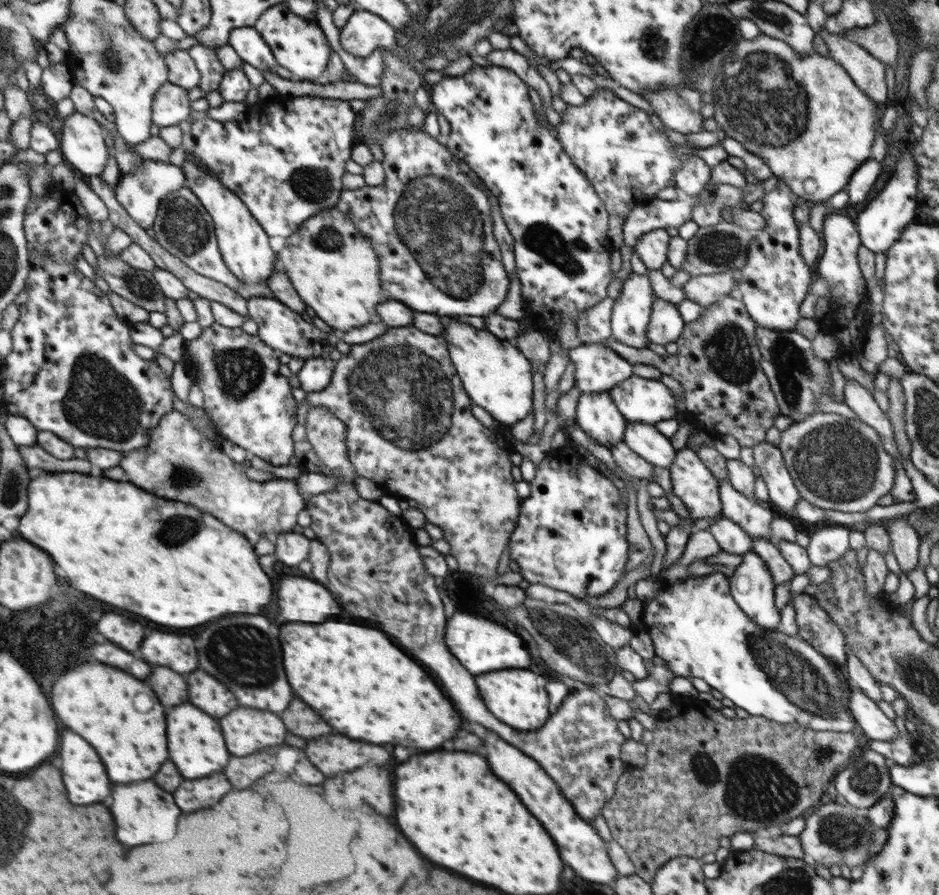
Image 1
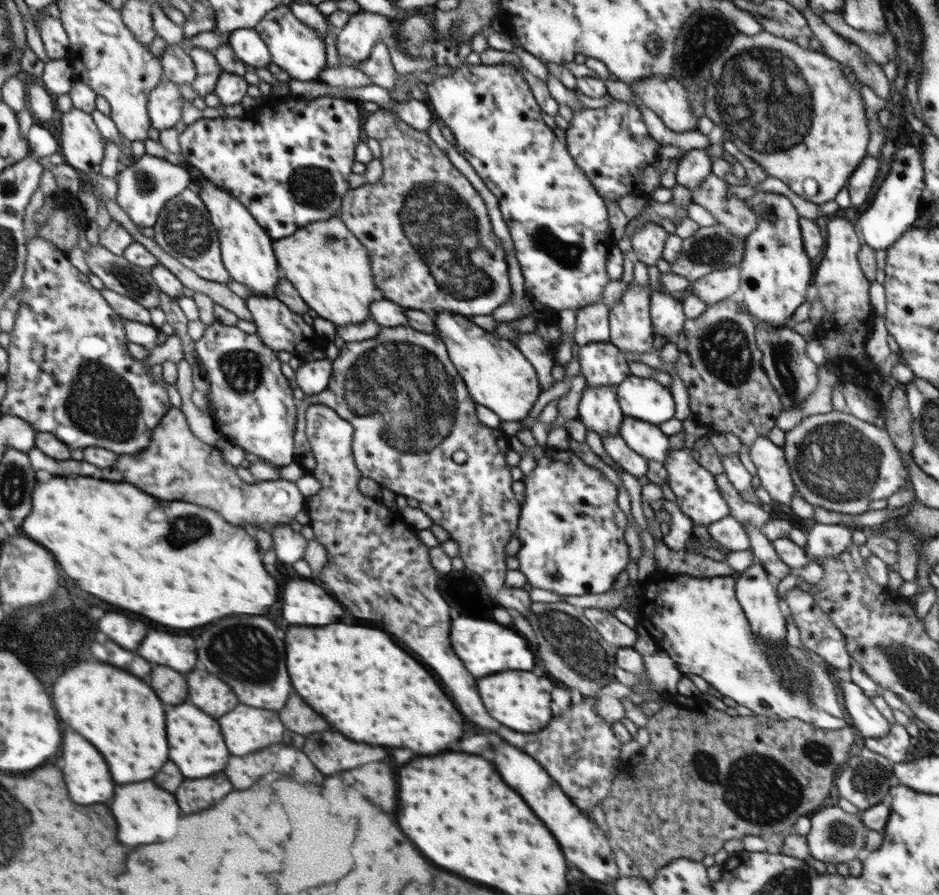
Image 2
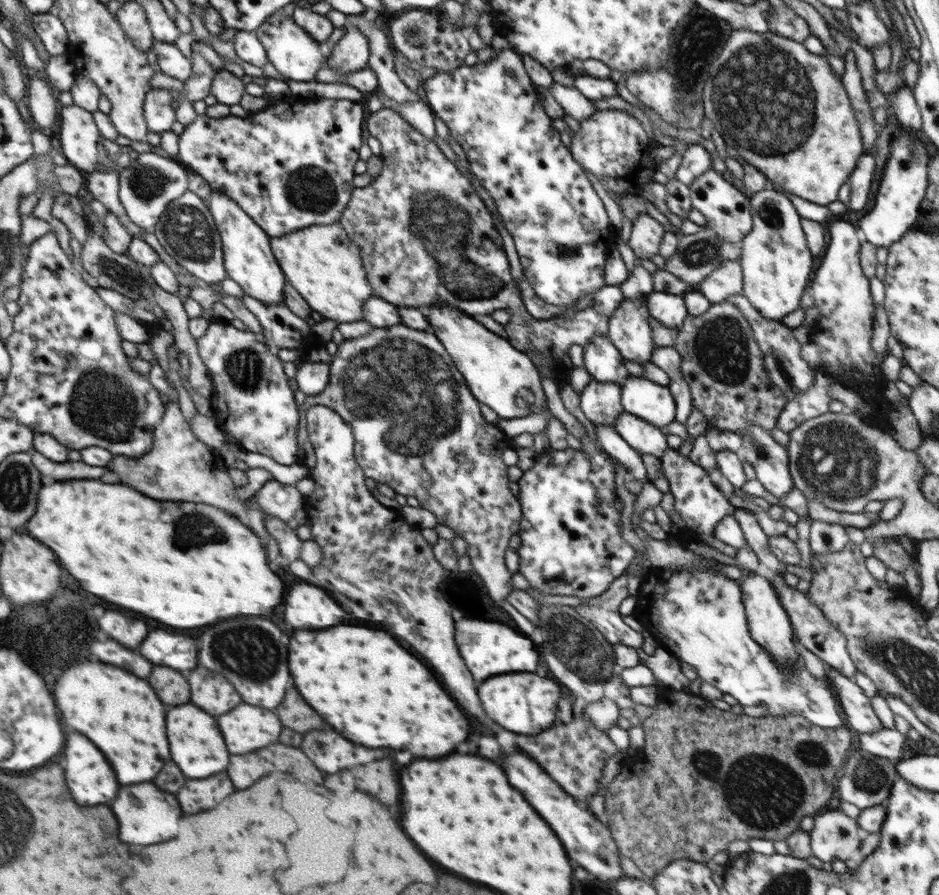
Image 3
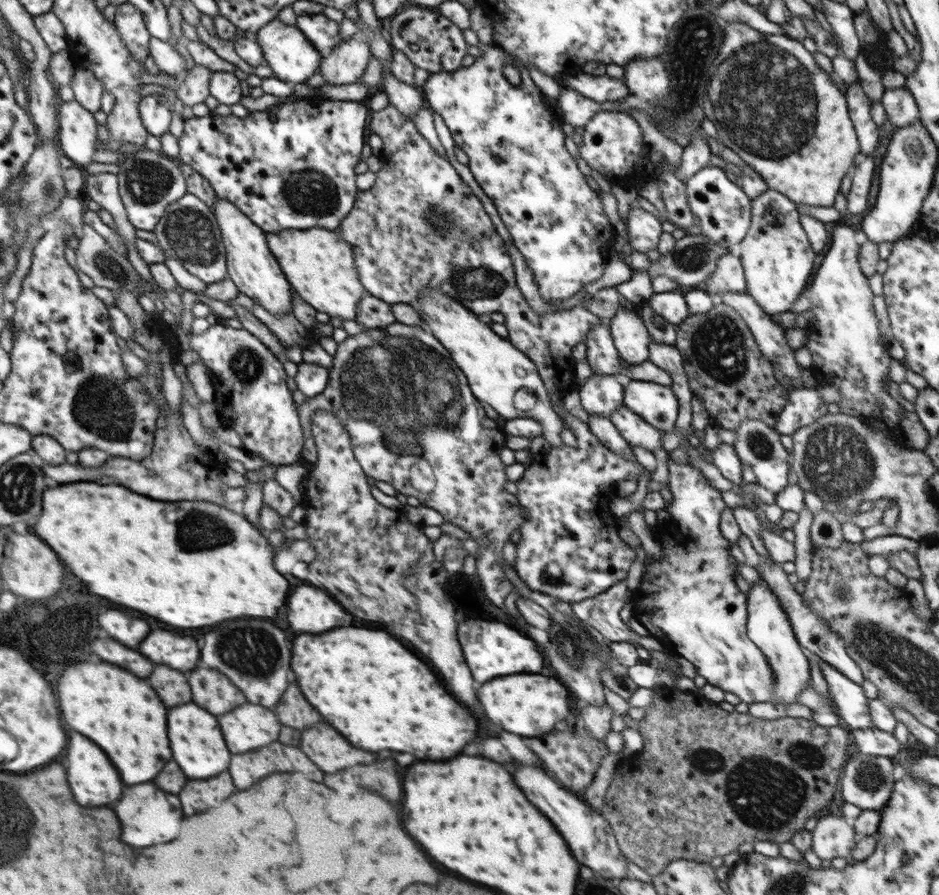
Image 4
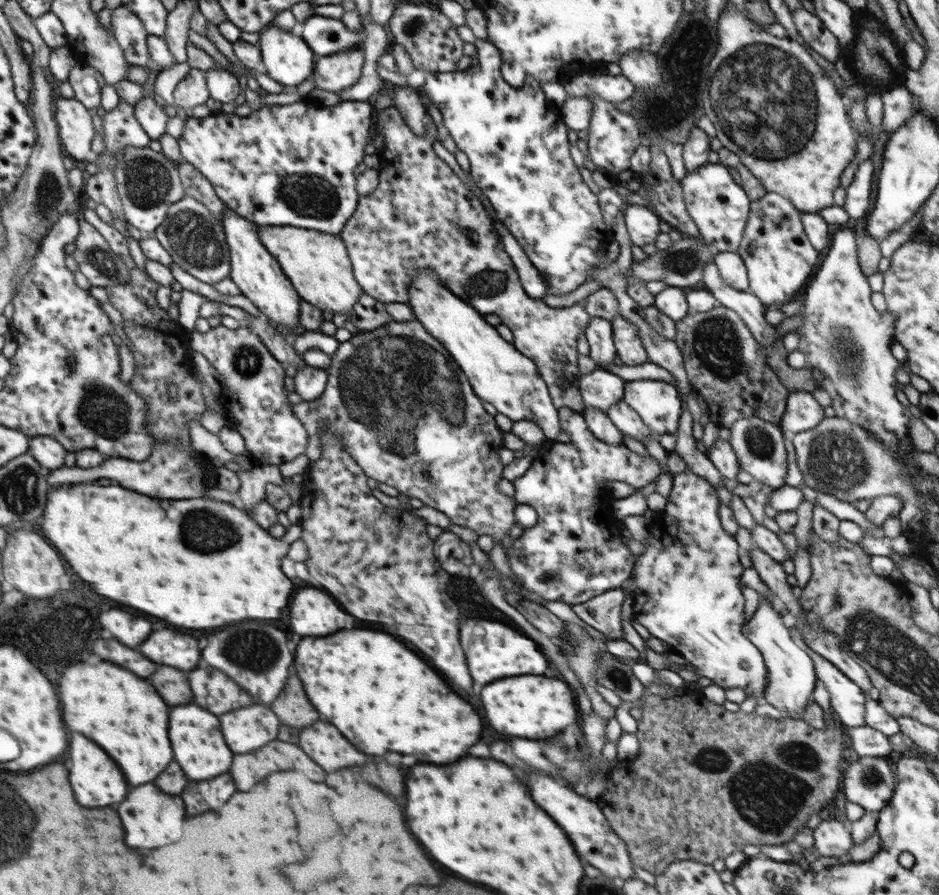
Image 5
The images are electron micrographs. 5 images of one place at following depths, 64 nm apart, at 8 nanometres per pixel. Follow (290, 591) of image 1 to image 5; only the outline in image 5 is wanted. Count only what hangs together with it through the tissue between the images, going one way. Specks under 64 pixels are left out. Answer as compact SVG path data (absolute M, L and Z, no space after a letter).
M302 588L292 598L292 630L300 636L326 636L348 628L348 614L318 588Z

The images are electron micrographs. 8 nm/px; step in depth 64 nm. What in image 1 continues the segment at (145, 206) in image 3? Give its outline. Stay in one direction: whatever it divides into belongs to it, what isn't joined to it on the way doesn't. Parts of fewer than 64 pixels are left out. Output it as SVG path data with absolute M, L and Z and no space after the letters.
M143 159L139 169L121 174L115 197L127 213L142 227L150 231L158 215L159 206L166 194L184 186L185 174L182 167L155 160Z

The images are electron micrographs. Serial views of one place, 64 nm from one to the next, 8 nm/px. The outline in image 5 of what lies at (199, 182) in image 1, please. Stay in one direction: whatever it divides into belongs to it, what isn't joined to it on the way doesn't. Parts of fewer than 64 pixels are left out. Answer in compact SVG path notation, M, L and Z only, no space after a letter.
M227 205L223 212L222 224L231 254L229 276L238 285L241 294L246 295L246 298L252 301L261 314L271 320L271 324L279 324L285 326L286 329L294 329L295 326L302 327L299 319L301 296L283 273L279 262L263 245L257 225L236 211L230 210Z

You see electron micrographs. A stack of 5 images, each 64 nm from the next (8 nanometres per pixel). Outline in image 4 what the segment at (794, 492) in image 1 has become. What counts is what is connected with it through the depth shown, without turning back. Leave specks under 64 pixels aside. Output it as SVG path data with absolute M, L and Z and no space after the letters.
M744 420L735 428L736 440L734 448L744 468L750 468L756 476L758 485L765 487L774 494L783 491L790 485L790 454L780 441L780 433L775 427L768 426L758 420Z

